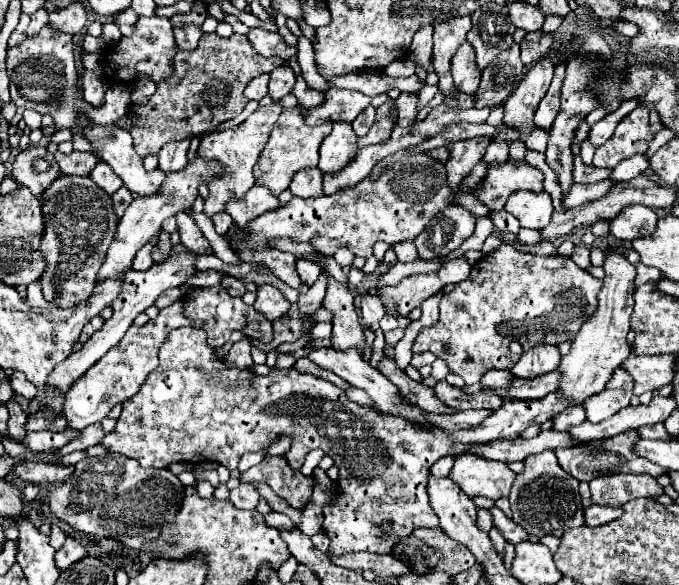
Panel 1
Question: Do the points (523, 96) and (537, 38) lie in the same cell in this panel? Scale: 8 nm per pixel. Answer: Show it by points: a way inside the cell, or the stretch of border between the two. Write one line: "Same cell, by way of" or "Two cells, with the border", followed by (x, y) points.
Two cells, with the border (526, 69), (530, 68), (532, 65), (534, 65), (534, 63), (537, 63), (542, 57), (547, 56)

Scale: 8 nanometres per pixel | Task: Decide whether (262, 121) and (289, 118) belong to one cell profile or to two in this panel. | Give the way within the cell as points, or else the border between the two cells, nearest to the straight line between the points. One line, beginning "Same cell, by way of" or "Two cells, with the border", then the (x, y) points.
Two cells, with the border (255, 184), (254, 165), (256, 165), (260, 153), (264, 150), (269, 134), (272, 132), (273, 126), (276, 124), (277, 118), (283, 109)

